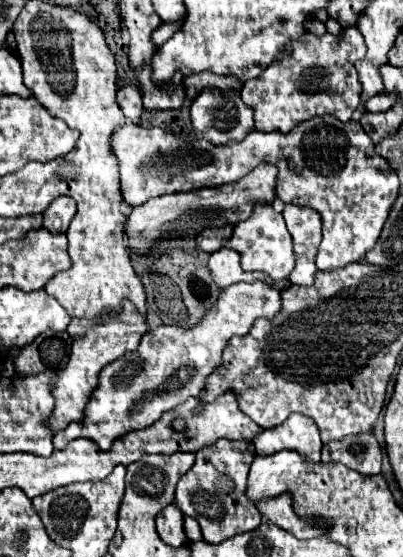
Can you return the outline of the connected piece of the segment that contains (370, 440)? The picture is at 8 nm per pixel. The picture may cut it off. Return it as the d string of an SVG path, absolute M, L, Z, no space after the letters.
M372 432L344 438L344 442L330 442L326 448L322 450L324 464L328 464L330 454L334 454L334 462L340 462L352 470L358 470L366 476L380 474L380 446Z

